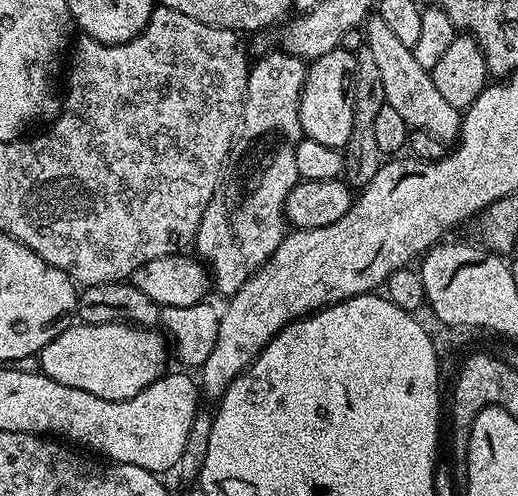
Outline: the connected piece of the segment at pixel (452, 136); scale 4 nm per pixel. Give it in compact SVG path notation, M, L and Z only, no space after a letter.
M377 16L366 19L364 35L364 48L372 52L380 71L387 106L396 108L396 112L404 116L407 126L415 130L432 132L432 136L436 136L436 140L441 142L457 143L462 132L463 111L452 108L452 104L448 104L448 100L440 96L440 88L436 88L430 71L420 68L413 49L404 45L389 30L388 24L384 24L384 20Z

